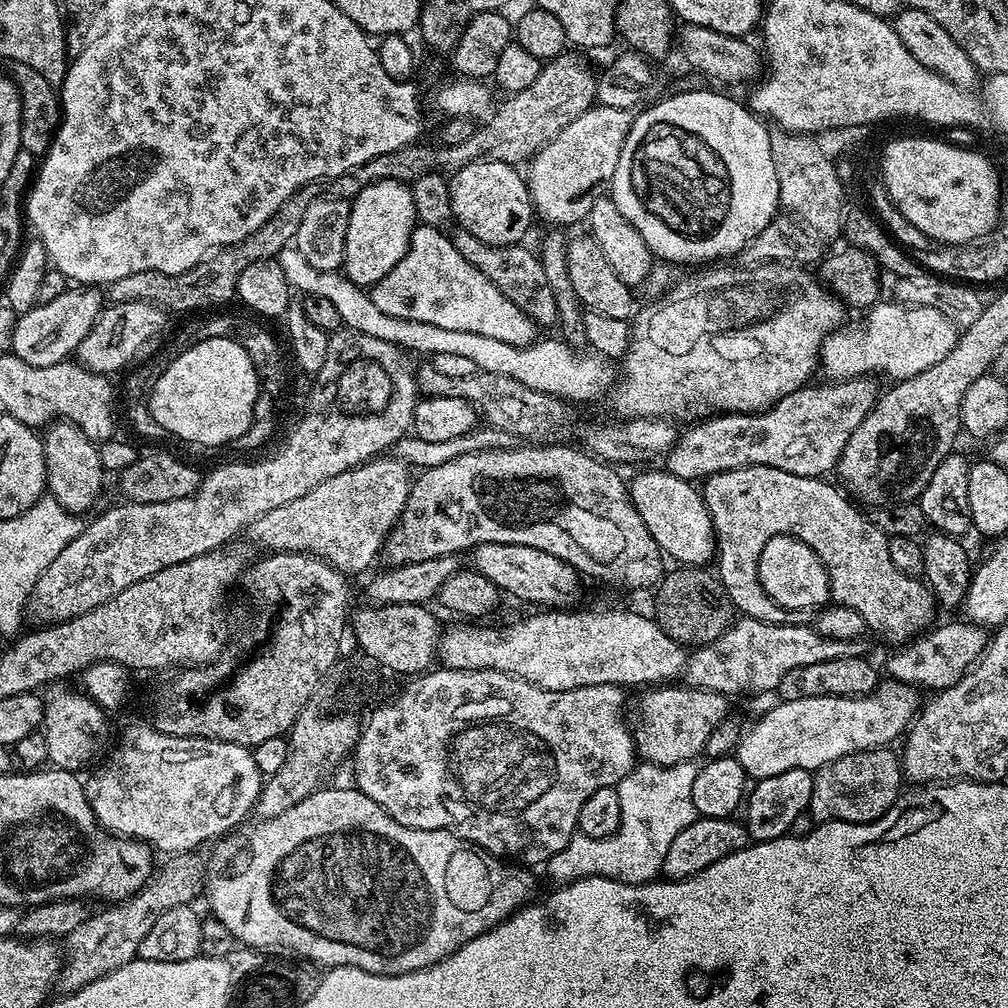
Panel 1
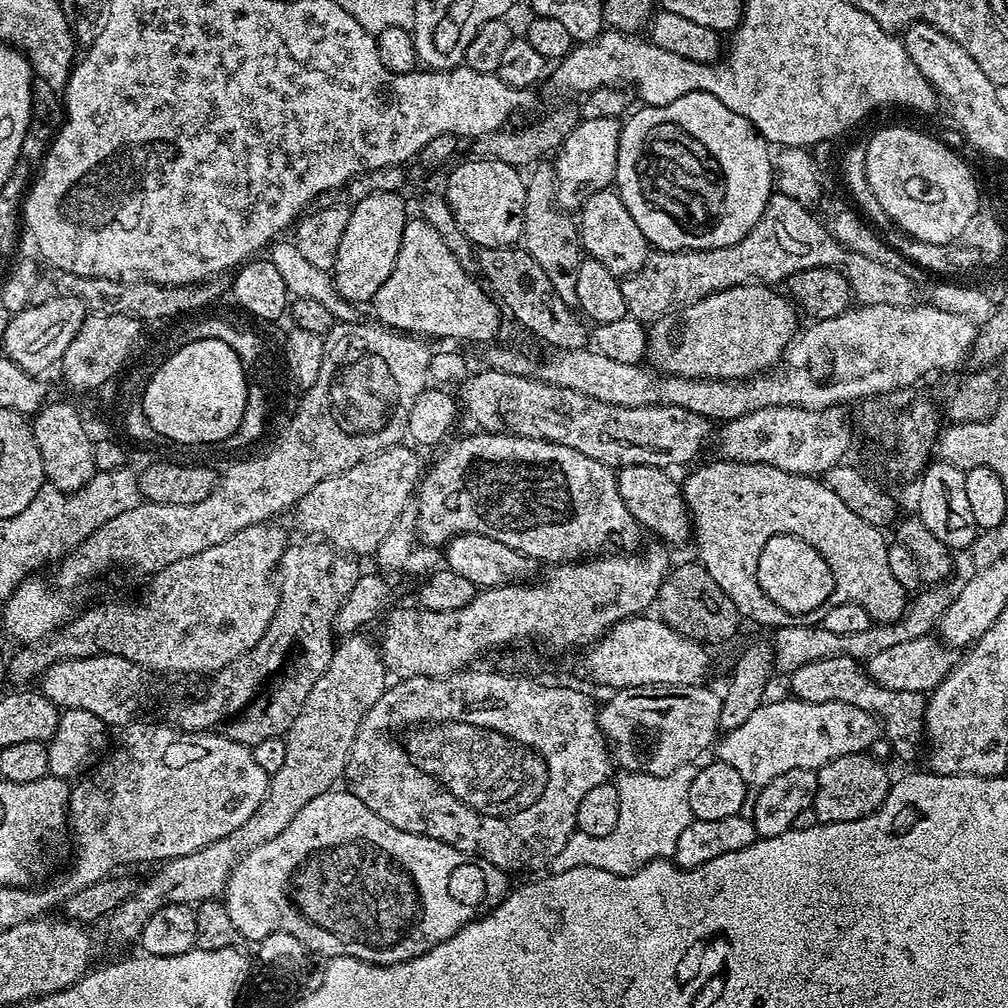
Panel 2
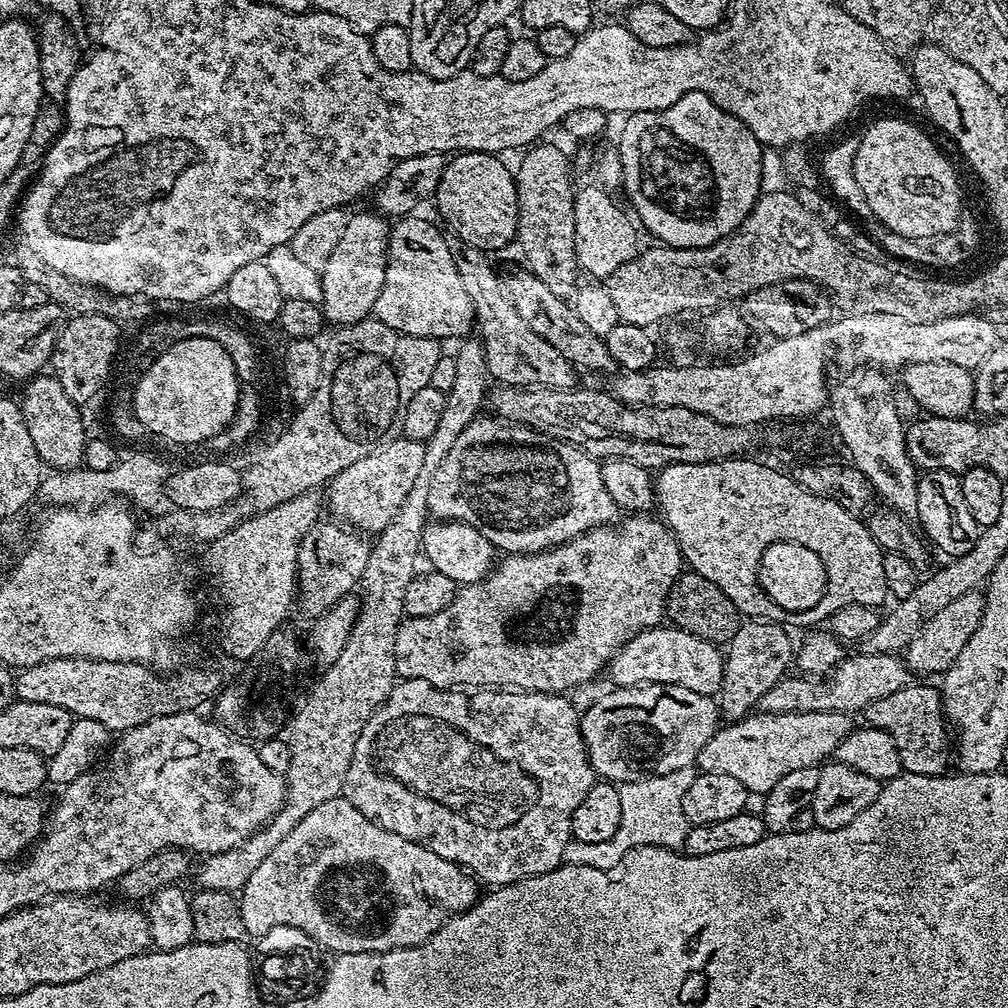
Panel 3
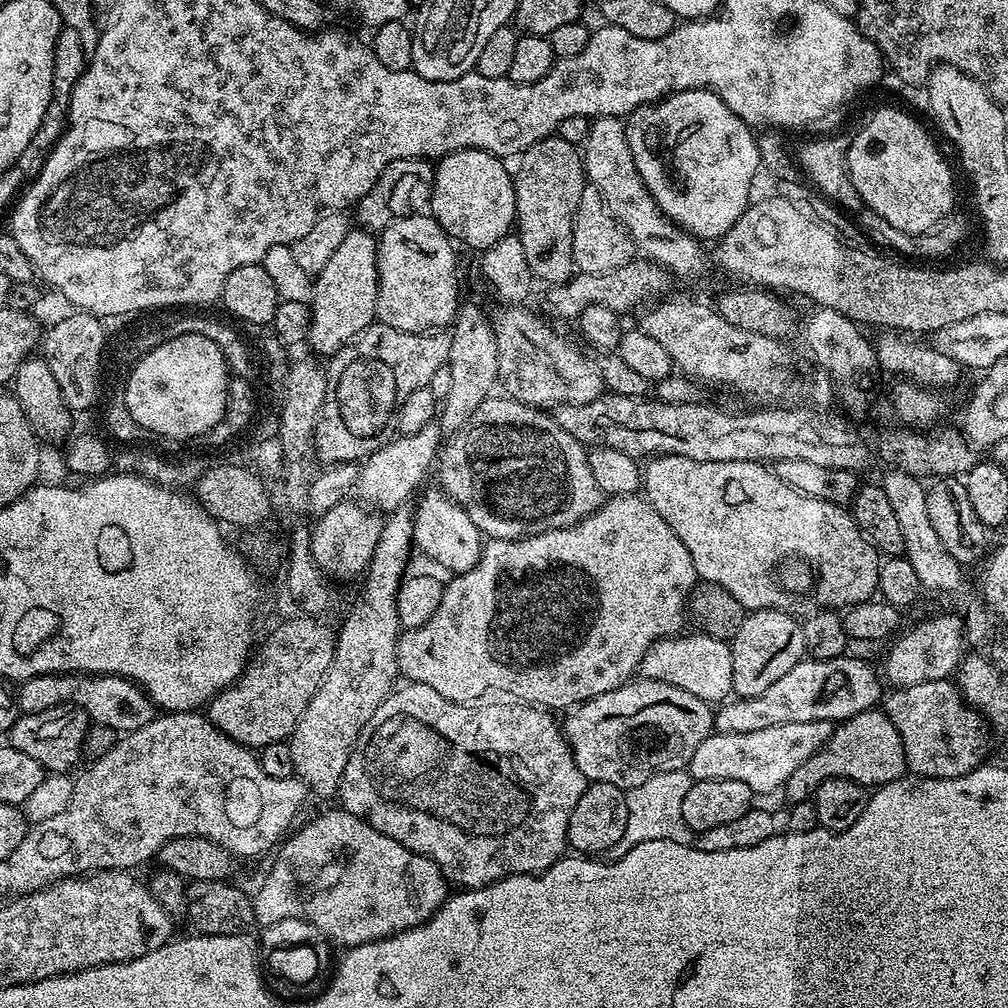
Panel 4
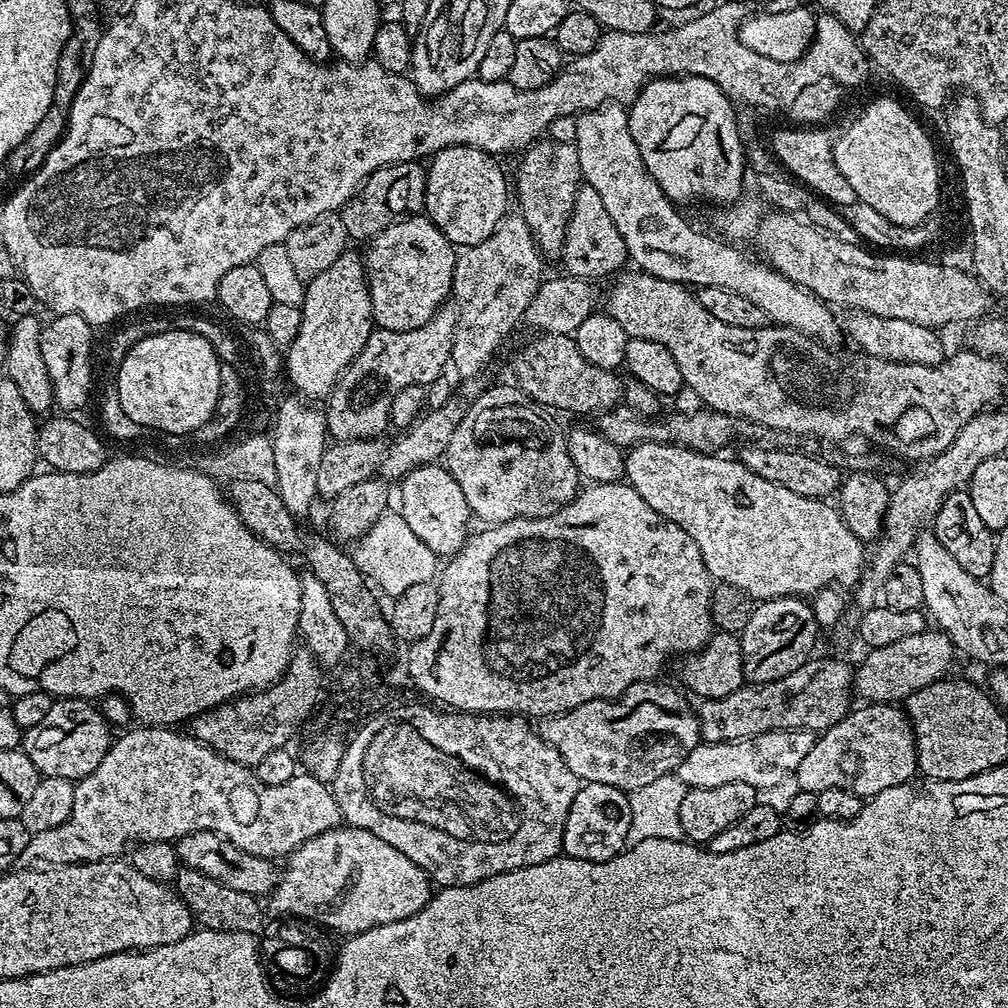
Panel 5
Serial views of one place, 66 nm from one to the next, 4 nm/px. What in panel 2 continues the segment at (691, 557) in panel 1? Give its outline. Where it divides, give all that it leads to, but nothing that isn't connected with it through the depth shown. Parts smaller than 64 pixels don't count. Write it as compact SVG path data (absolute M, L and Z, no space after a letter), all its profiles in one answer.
M626 466L616 472L618 494L626 502L626 510L634 514L641 529L653 532L665 545L680 544L692 536L692 517L684 501L681 485L671 480L669 473L654 466Z

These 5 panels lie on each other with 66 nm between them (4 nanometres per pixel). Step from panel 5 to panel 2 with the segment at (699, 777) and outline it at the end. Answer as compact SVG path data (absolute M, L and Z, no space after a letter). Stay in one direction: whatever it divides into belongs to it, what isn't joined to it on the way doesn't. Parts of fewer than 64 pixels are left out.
M769 699L761 704L747 722L742 722L738 730L721 735L715 745L715 759L726 762L726 766L734 766L750 786L769 784L774 778L786 774L786 770L815 770L834 758L868 752L877 743L878 720L871 712L858 710L858 706L846 702L787 699Z

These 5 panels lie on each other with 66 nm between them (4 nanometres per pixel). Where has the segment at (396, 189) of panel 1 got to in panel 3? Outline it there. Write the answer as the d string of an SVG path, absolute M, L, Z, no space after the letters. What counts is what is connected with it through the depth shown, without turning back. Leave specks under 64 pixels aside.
M353 211L349 215L342 239L320 273L324 319L329 325L357 324L375 313L378 294L382 294L382 282L386 282L390 224L383 215L372 212Z

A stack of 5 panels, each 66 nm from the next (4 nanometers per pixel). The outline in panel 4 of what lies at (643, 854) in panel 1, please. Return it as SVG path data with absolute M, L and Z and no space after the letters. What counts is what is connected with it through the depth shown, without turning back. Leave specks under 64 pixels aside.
M687 769L668 771L666 774L658 774L647 779L640 786L629 789L627 798L626 831L622 838L611 848L609 855L616 859L622 857L640 842L644 841L672 841L679 845L692 844L694 833L686 824L682 815L682 798L692 785L692 776Z

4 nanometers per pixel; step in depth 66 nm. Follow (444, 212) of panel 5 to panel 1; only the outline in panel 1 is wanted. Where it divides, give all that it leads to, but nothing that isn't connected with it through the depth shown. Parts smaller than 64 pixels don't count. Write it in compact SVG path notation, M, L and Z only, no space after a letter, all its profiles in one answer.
M484 160L464 166L450 176L448 189L455 223L474 238L498 246L521 243L534 219L531 194L523 175L506 162Z

